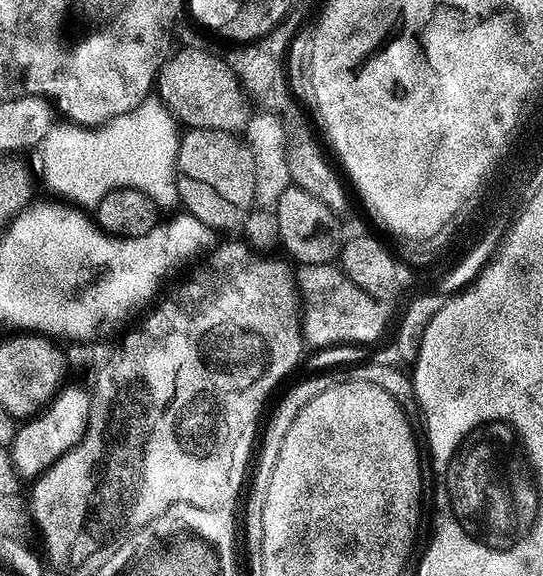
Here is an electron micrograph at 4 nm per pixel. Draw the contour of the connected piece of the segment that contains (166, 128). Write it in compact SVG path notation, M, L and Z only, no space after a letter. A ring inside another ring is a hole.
M151 96L136 108L116 116L103 126L89 128L73 124L54 124L47 135L38 143L38 166L42 169L42 178L46 186L54 194L59 194L67 203L78 208L97 207L98 202L108 192L113 190L139 190L144 192L159 208L179 205L178 180L174 172L178 144L180 141L180 126L169 110L157 97Z

